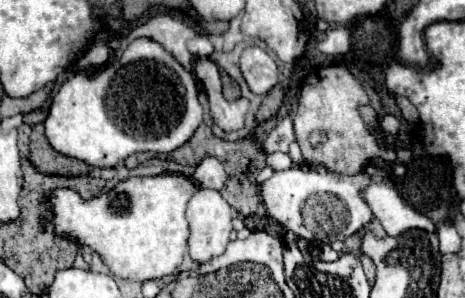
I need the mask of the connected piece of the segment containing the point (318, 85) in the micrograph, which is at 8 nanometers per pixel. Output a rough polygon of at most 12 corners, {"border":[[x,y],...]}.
{"border":[[344,66],[314,70],[294,130],[308,164],[356,174],[394,148],[360,114]]}

